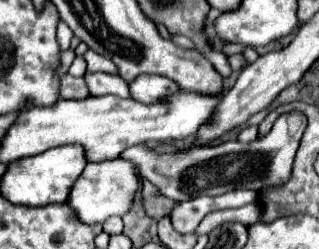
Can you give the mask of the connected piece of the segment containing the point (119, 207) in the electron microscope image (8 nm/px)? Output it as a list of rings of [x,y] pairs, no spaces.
[[[112,158],[104,162],[88,162],[82,176],[76,180],[72,188],[72,196],[68,204],[76,210],[78,218],[84,224],[96,224],[106,222],[110,216],[124,216],[134,206],[134,194],[138,190],[140,182],[136,176],[136,166],[124,158]]]

